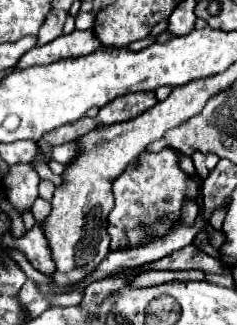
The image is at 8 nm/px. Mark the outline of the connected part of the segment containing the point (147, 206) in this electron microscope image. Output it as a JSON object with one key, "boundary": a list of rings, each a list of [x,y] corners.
{"boundary":[[[163,149],[159,153],[143,153],[139,155],[139,165],[129,165],[115,181],[113,195],[115,207],[109,213],[109,235],[111,235],[111,251],[119,251],[125,247],[125,229],[131,229],[139,223],[155,223],[161,215],[179,217],[179,209],[183,197],[197,197],[197,183],[181,171],[179,159],[173,149]]]}

